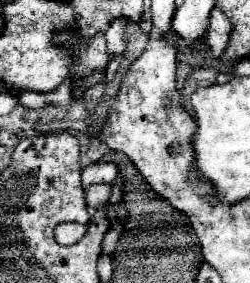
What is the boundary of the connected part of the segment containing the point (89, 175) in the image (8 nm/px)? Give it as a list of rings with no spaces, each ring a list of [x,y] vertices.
[[[90,164],[88,168],[82,170],[82,186],[88,188],[92,184],[110,184],[118,174],[118,168],[116,164]]]

